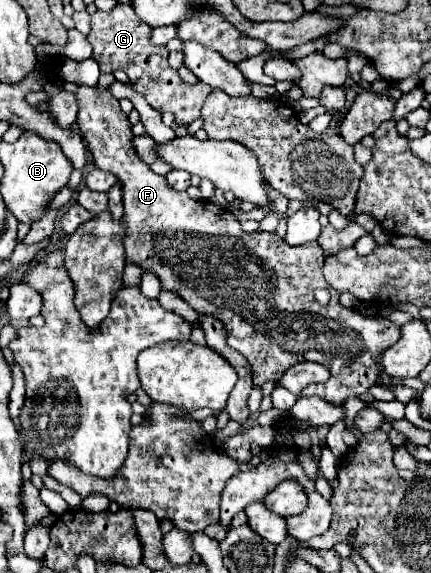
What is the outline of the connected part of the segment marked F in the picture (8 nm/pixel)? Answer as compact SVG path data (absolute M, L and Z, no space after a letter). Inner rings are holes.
M78 88L76 92L76 98L78 98L78 104L80 104L80 132L82 132L82 138L86 142L86 148L88 152L92 154L94 158L94 164L96 168L100 170L108 170L112 172L120 182L122 182L122 190L124 190L124 216L122 216L122 222L126 226L126 238L124 238L124 250L126 250L126 262L136 262L138 266L142 266L142 270L154 270L158 276L160 276L160 282L162 282L162 290L172 290L176 292L178 296L182 296L198 314L210 314L210 316L216 316L224 322L226 330L228 330L228 344L238 350L240 354L244 354L244 358L252 364L252 370L254 370L254 386L262 386L264 382L278 382L282 378L282 374L288 370L288 366L294 366L298 362L304 362L304 360L314 360L314 362L320 362L324 364L328 370L330 370L330 378L326 383L318 383L308 385L301 392L302 396L310 397L317 395L324 398L328 404L332 406L344 406L344 402L349 397L358 397L366 394L372 386L378 384L380 380L380 374L382 374L382 352L386 348L390 348L392 344L398 342L400 338L400 326L392 324L390 320L378 320L378 318L372 318L372 316L362 316L356 308L344 308L340 304L340 292L336 288L330 288L322 276L322 264L324 264L324 256L322 256L322 246L318 242L310 242L310 244L302 244L302 246L290 246L286 244L284 240L278 238L278 234L270 234L270 232L262 232L262 230L256 230L252 234L246 234L242 228L240 228L240 222L228 214L228 210L218 210L218 208L212 208L206 200L192 200L186 192L178 192L174 188L170 188L170 184L166 182L164 176L158 176L150 170L150 166L146 162L142 162L136 152L134 152L134 146L132 146L132 130L130 130L130 122L128 122L128 116L120 110L120 104L114 96L110 96L108 90L100 92L98 88ZM316 288L324 288L330 292L330 304L328 306L322 306L316 302L314 298L314 292Z

